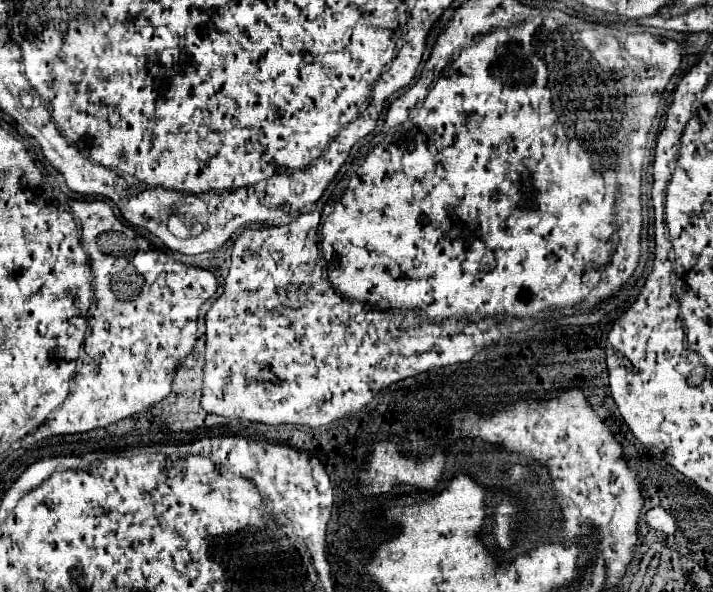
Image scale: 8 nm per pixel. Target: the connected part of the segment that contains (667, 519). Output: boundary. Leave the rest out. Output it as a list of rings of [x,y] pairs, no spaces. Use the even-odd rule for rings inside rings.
[[[662,507],[650,509],[650,511],[646,513],[646,523],[648,523],[652,529],[662,531],[662,533],[666,533],[666,535],[674,535],[674,531],[676,531],[674,517],[672,517],[666,509],[662,509]]]

